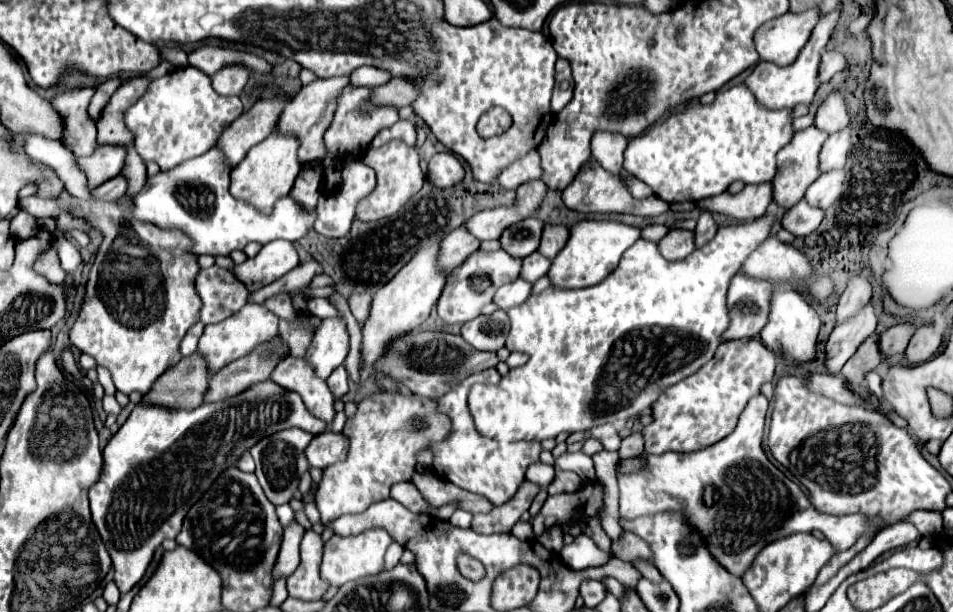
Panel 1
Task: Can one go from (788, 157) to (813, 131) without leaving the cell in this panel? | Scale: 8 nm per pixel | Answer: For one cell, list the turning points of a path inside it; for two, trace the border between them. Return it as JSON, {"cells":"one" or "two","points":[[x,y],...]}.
{"cells":"one","points":[[802,145]]}

